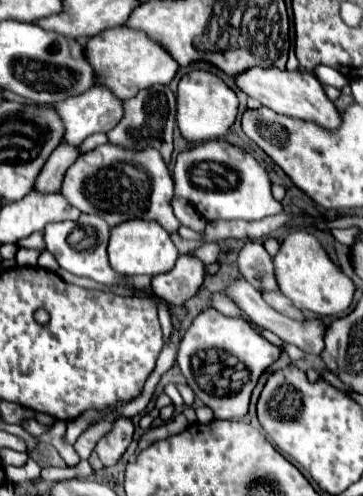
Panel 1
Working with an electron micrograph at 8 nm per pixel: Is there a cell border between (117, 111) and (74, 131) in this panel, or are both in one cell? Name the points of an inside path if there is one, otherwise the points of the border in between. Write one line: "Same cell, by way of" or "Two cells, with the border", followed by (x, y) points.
Same cell, by way of (96, 127)

